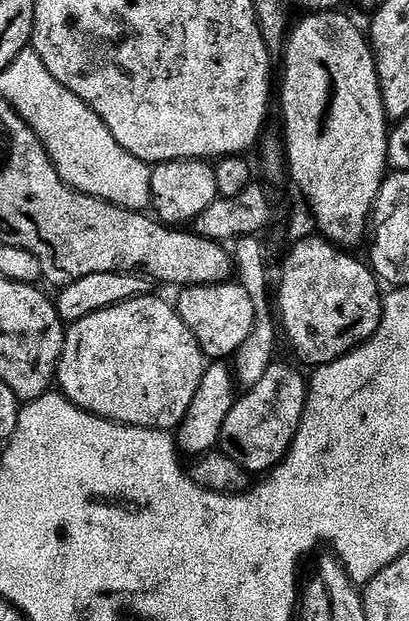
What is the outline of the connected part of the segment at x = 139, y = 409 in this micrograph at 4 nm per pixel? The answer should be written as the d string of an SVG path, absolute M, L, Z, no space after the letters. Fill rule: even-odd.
M152 297L135 298L71 323L64 336L55 381L64 397L88 414L96 414L108 422L119 422L121 426L176 432L194 404L194 392L198 392L198 384L202 384L206 359L175 305Z

